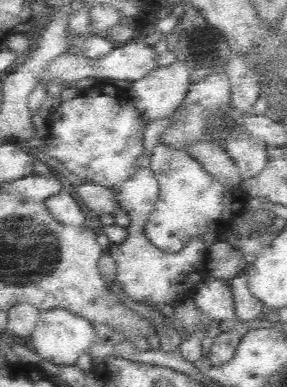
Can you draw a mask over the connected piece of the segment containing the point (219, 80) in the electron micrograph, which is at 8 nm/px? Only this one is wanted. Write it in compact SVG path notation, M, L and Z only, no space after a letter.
M216 71L216 73L208 75L206 79L192 83L188 87L186 99L176 109L174 121L170 121L170 125L162 131L160 145L166 145L166 147L178 149L178 151L188 151L192 145L210 141L210 143L222 145L226 149L226 153L236 163L242 179L250 179L250 177L262 173L262 169L268 163L268 159L266 159L268 145L246 131L246 127L242 125L242 119L248 113L234 111L234 107L230 103L232 103L232 85L230 85L230 77L226 75L226 71Z

